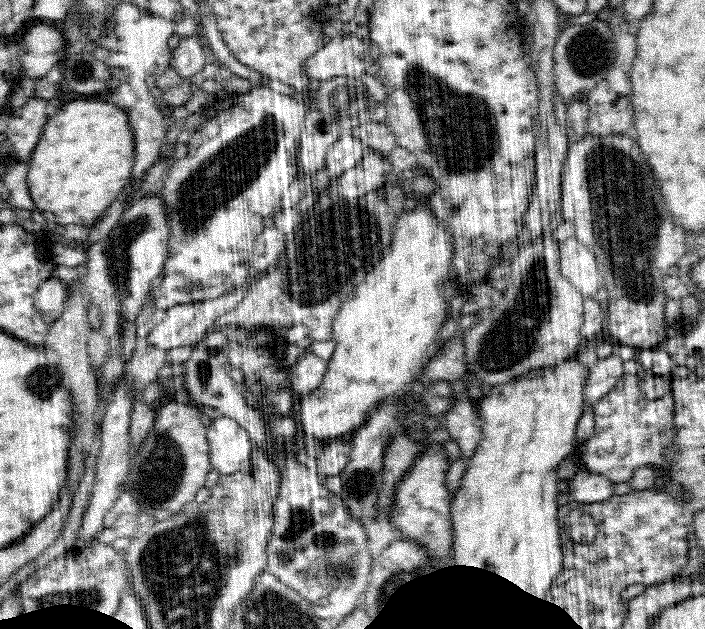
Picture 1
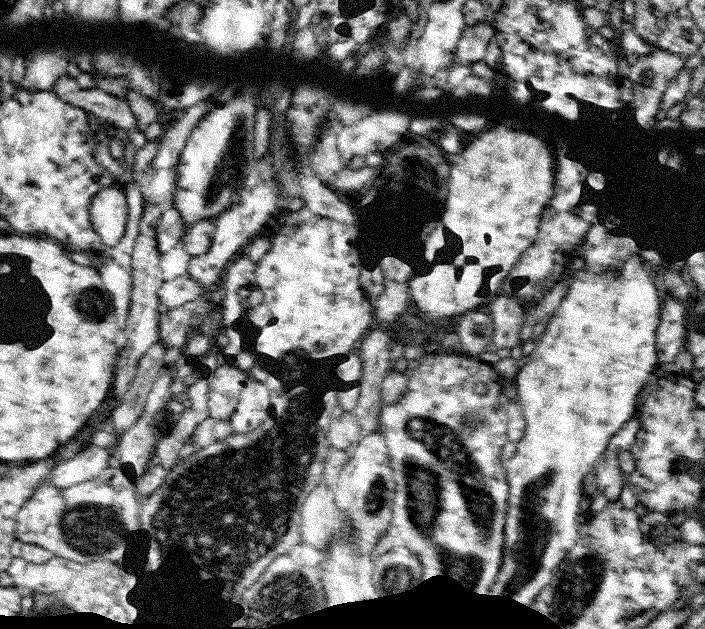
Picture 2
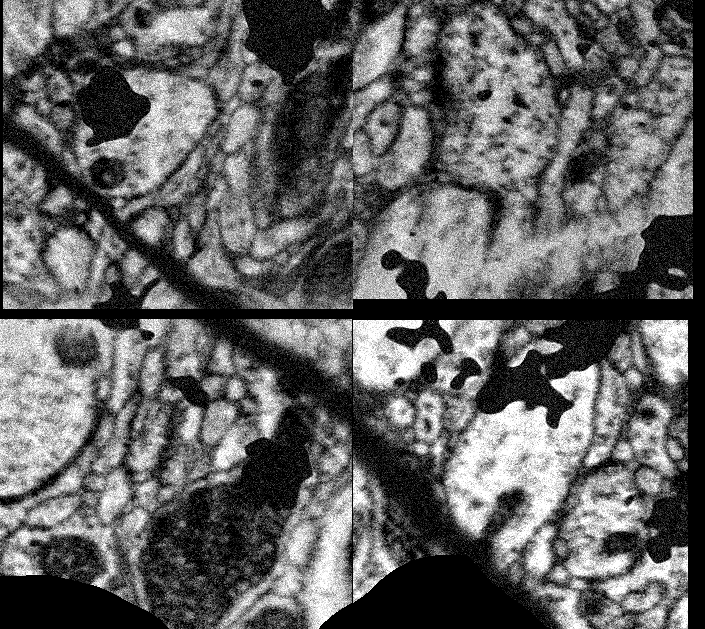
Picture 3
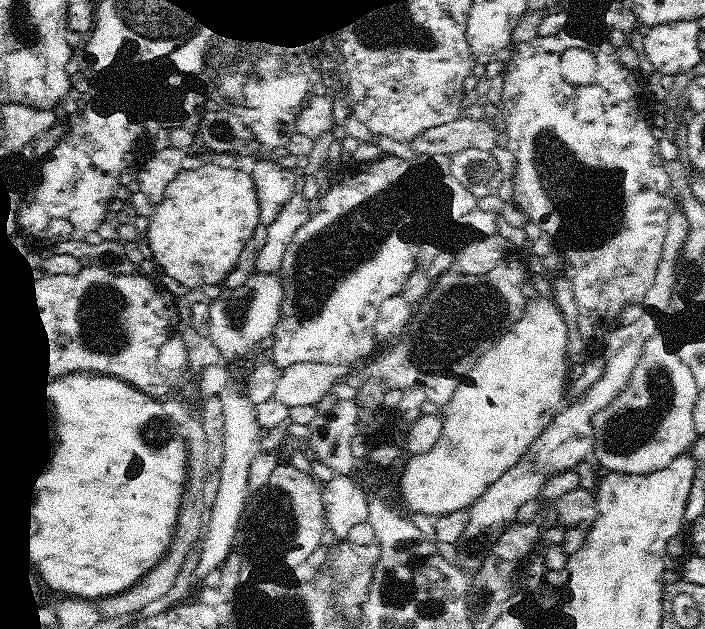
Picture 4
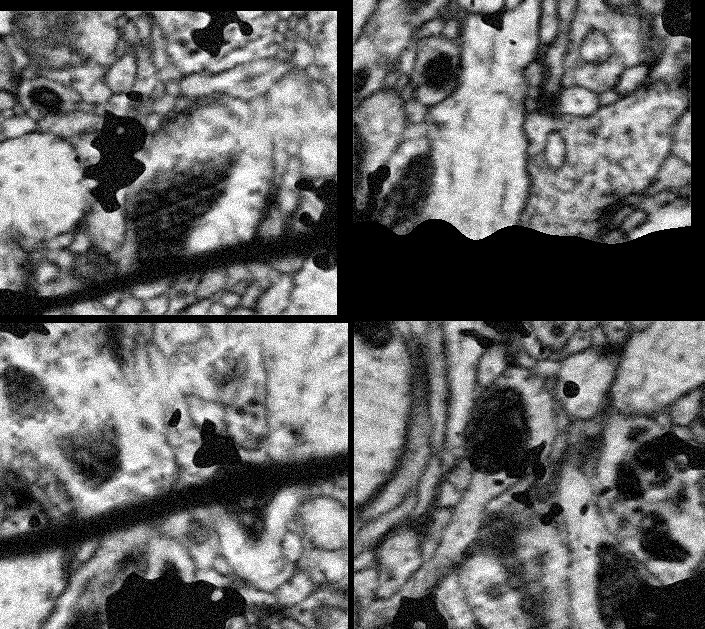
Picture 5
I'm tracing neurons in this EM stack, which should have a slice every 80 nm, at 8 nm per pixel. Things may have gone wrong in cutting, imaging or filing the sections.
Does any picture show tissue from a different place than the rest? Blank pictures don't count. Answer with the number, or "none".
none

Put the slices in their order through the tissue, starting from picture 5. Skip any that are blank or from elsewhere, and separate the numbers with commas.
5, 4, 1, 2, 3

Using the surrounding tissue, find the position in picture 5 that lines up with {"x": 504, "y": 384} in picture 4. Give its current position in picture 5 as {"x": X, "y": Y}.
{"x": 8, "y": 568}

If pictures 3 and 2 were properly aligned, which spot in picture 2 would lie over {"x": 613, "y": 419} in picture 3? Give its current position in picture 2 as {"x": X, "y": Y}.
{"x": 678, "y": 333}

